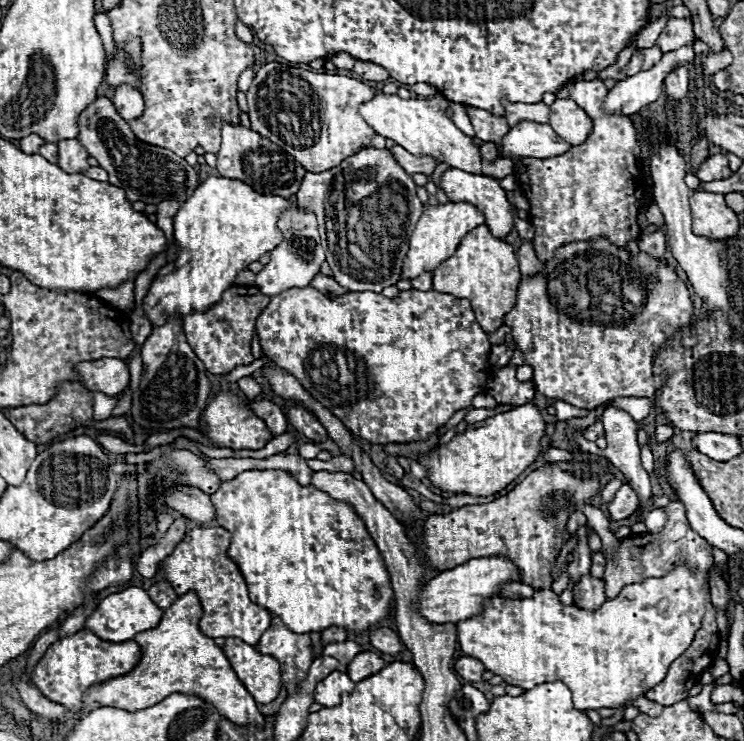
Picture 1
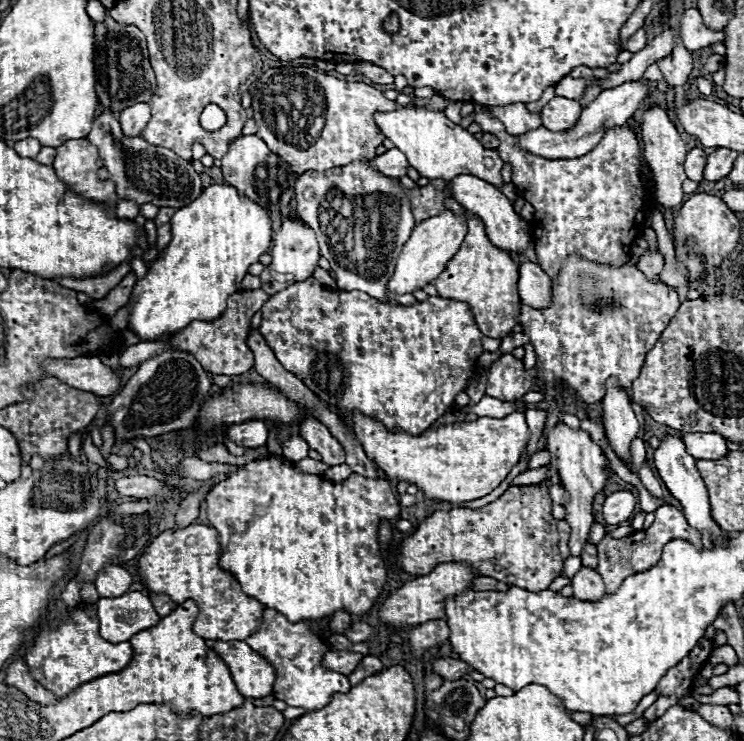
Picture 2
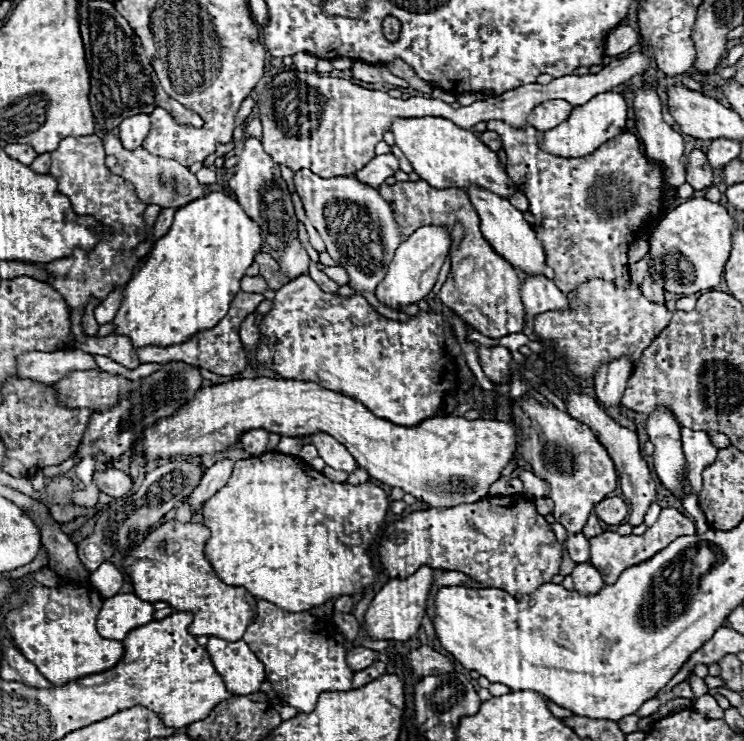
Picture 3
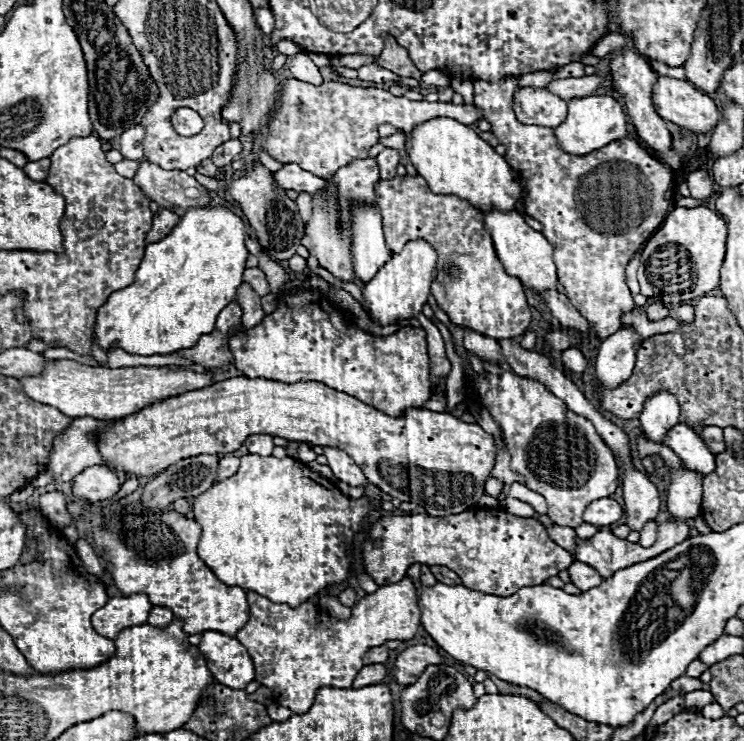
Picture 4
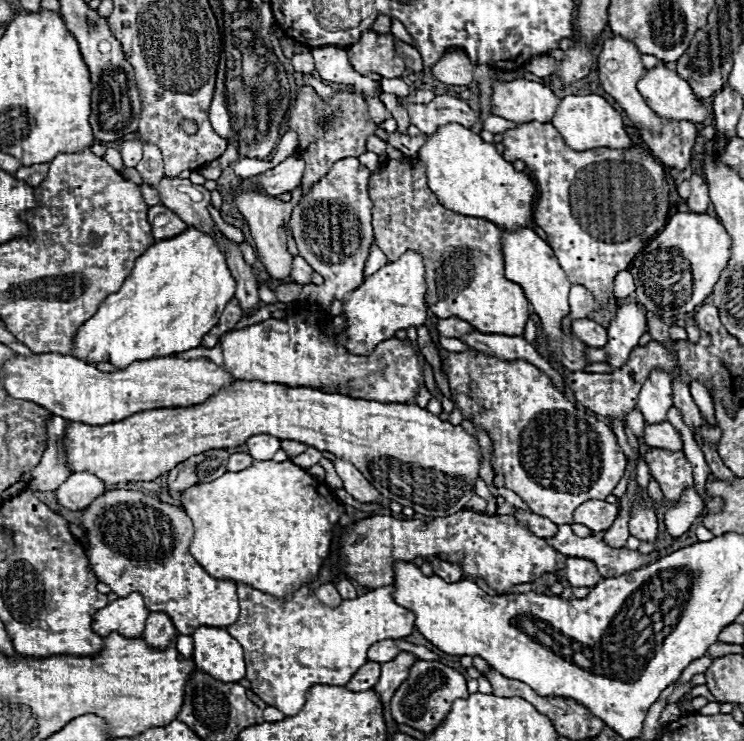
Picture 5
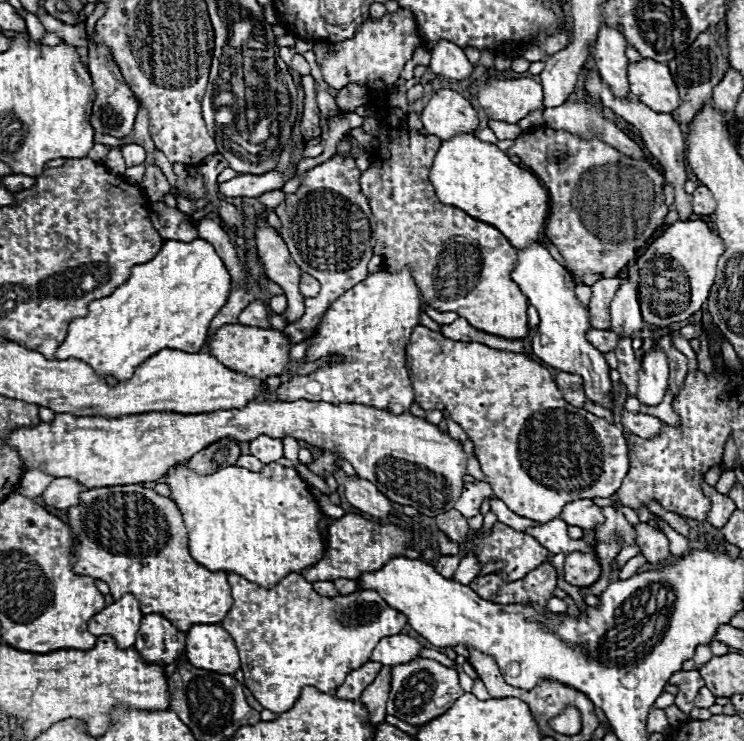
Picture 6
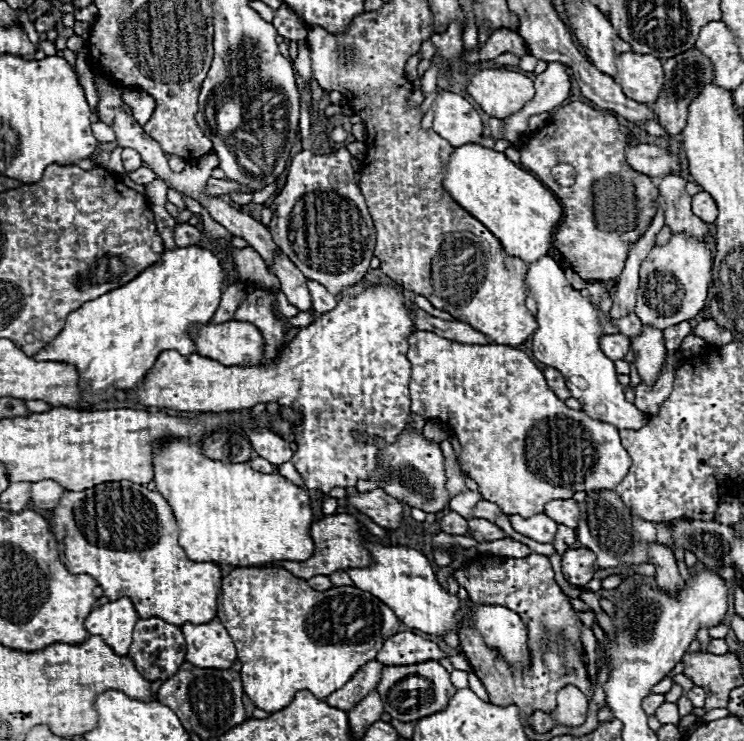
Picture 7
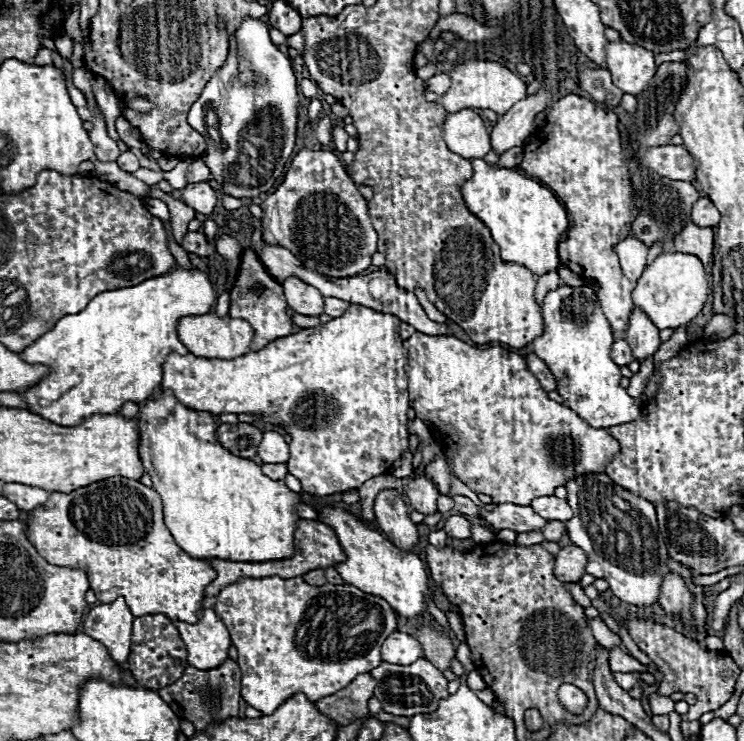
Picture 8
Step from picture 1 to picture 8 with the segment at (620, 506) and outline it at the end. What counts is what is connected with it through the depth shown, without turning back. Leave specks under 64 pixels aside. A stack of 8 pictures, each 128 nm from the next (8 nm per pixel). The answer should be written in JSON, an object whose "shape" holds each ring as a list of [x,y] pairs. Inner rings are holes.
{"shape":[[[538,496],[538,498],[532,500],[530,506],[534,508],[536,514],[540,514],[546,520],[562,520],[562,522],[566,522],[572,516],[572,510],[566,504],[566,500],[556,498],[556,496]]]}

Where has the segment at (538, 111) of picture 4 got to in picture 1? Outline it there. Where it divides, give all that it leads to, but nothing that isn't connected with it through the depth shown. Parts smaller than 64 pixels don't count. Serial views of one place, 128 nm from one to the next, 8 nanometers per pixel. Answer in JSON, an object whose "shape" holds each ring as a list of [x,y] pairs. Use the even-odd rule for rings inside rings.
{"shape":[[[556,100],[550,106],[550,122],[548,122],[554,132],[564,138],[566,142],[570,142],[572,146],[578,146],[582,142],[586,142],[588,134],[592,132],[592,118],[572,100]]]}

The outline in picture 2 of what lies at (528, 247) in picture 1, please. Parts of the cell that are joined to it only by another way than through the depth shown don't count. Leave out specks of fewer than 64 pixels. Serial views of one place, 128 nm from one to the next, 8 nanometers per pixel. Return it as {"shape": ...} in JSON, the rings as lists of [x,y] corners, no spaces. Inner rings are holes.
{"shape":[[[526,260],[520,266],[518,294],[522,304],[534,308],[546,308],[552,304],[552,280],[538,264]]]}

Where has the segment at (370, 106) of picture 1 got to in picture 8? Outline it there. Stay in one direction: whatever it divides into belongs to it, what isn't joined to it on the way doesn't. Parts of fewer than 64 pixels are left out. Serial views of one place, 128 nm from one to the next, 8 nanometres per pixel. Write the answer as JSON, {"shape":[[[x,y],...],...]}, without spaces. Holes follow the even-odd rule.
{"shape":[[[474,158],[472,168],[474,176],[464,184],[462,196],[468,210],[492,230],[502,260],[522,264],[536,276],[558,270],[562,266],[558,258],[558,242],[568,230],[568,214],[556,196],[536,180],[512,168],[492,168],[482,158]]]}

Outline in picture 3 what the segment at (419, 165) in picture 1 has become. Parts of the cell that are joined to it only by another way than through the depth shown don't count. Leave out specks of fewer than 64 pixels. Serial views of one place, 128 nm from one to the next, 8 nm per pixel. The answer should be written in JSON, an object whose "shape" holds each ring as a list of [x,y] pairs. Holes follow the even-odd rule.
{"shape":[[[382,154],[374,156],[362,170],[354,174],[354,178],[368,184],[370,188],[378,188],[388,176],[394,176],[396,170],[398,170],[398,160],[394,158],[394,154]]]}

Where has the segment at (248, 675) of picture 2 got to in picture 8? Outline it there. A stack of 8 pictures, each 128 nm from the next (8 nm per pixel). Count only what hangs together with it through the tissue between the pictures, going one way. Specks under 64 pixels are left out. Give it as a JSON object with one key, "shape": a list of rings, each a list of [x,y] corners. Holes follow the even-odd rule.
{"shape":[[[202,608],[196,624],[182,620],[172,620],[172,624],[178,628],[186,644],[190,666],[198,670],[210,670],[218,664],[224,664],[228,658],[230,634],[214,608]]]}

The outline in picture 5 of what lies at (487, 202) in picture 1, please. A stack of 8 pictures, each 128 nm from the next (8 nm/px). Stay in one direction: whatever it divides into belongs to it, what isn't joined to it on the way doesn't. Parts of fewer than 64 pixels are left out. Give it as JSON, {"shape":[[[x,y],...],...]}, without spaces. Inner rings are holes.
{"shape":[[[522,228],[522,232],[506,232],[502,230],[502,242],[504,242],[504,262],[506,262],[506,278],[514,284],[518,284],[530,304],[534,306],[534,312],[540,316],[542,332],[548,336],[558,336],[564,342],[570,342],[576,350],[586,352],[586,344],[576,338],[574,332],[566,334],[562,330],[562,320],[570,314],[568,306],[568,292],[570,292],[570,282],[566,272],[558,266],[558,260],[554,258],[552,248],[536,236],[530,228]]]}

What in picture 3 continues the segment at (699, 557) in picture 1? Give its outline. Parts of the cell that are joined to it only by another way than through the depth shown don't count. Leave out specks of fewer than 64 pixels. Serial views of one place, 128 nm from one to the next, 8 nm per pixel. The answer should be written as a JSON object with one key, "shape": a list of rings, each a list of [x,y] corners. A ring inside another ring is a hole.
{"shape":[[[664,508],[660,512],[660,518],[656,520],[656,524],[650,530],[646,530],[642,536],[634,536],[634,534],[620,536],[616,532],[604,532],[600,536],[590,538],[588,540],[590,542],[590,564],[594,568],[598,568],[598,572],[602,574],[606,584],[614,584],[614,580],[618,580],[618,576],[626,568],[630,568],[634,564],[642,564],[642,560],[650,560],[650,556],[658,554],[678,536],[692,536],[692,534],[696,534],[696,526],[688,516],[680,514],[676,508]]]}

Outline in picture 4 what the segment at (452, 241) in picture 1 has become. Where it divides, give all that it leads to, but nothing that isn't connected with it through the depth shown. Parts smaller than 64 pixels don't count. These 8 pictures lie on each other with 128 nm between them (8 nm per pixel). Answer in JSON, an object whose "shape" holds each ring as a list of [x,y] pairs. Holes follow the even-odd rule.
{"shape":[[[414,240],[404,246],[400,254],[394,254],[380,270],[378,274],[364,284],[362,288],[362,306],[370,312],[376,326],[390,326],[396,320],[408,320],[416,318],[424,304],[428,302],[430,284],[434,280],[434,266],[436,266],[436,252],[434,248],[424,240]]]}

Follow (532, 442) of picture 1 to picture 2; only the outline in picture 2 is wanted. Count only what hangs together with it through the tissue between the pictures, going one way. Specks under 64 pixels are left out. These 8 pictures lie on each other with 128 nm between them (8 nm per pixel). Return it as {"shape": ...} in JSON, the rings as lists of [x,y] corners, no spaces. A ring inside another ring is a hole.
{"shape":[[[350,412],[350,414],[338,414],[340,420],[344,422],[346,428],[354,432],[358,442],[362,444],[366,456],[386,472],[390,480],[396,482],[408,482],[416,484],[416,488],[424,494],[428,500],[440,500],[440,502],[472,502],[478,498],[484,498],[490,494],[496,486],[502,484],[502,480],[508,476],[514,464],[518,464],[520,454],[524,452],[530,430],[526,426],[526,418],[522,412],[512,412],[504,418],[478,418],[476,422],[454,422],[448,426],[440,426],[436,430],[428,428],[426,432],[418,436],[410,436],[402,430],[388,430],[382,422],[360,414],[360,412]]]}

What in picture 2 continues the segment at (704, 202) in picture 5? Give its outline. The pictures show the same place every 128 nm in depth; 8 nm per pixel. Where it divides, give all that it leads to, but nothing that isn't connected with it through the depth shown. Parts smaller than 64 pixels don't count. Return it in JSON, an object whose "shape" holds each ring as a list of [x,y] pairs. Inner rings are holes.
{"shape":[[[692,148],[686,156],[686,162],[684,162],[688,178],[696,180],[696,182],[702,182],[704,180],[704,166],[706,166],[704,150],[702,148]]]}

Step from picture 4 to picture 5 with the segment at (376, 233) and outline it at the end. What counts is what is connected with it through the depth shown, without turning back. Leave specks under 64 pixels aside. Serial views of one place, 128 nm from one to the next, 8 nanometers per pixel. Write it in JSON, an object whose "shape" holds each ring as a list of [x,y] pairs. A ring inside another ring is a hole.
{"shape":[[[372,244],[372,248],[370,248],[370,256],[368,256],[368,260],[366,260],[364,274],[370,276],[370,274],[378,272],[378,268],[382,268],[382,266],[386,266],[386,264],[388,264],[388,260],[386,260],[386,256],[382,254],[382,250],[380,250],[376,244]]]}

